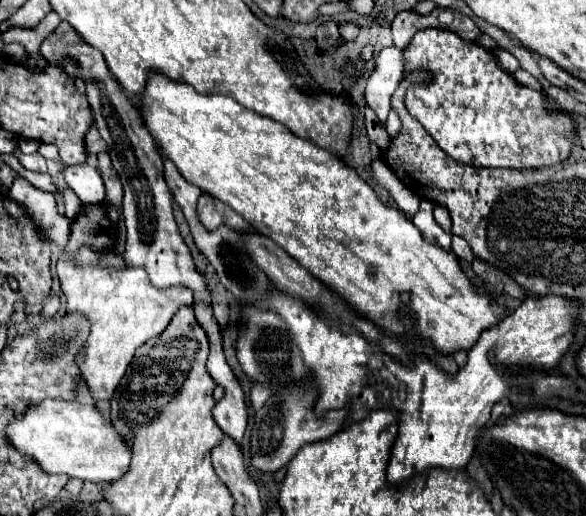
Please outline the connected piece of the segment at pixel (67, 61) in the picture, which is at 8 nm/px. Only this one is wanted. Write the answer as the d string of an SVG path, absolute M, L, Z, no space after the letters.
M62 21L52 35L48 35L38 53L50 61L64 67L64 73L68 77L80 77L86 81L86 97L94 111L94 121L108 143L108 151L112 157L112 163L116 165L116 171L120 175L122 187L124 187L124 203L122 203L122 215L126 223L126 249L124 249L124 261L130 267L144 267L148 271L148 277L154 287L172 287L172 285L184 285L190 287L196 295L196 303L192 305L194 315L202 329L206 331L210 339L210 357L208 357L208 373L212 379L226 389L224 399L220 399L214 407L214 419L220 425L220 429L236 441L236 445L242 445L244 431L248 425L248 407L244 399L244 391L234 377L232 369L226 363L224 351L222 351L222 335L220 327L212 315L212 297L206 291L204 279L198 273L194 259L190 255L190 249L186 247L178 225L172 215L172 193L164 181L164 157L154 143L152 135L148 133L144 119L140 117L140 109L130 99L128 93L122 91L116 77L110 73L106 59L100 51L96 51L92 45L84 43L84 39L66 23Z

